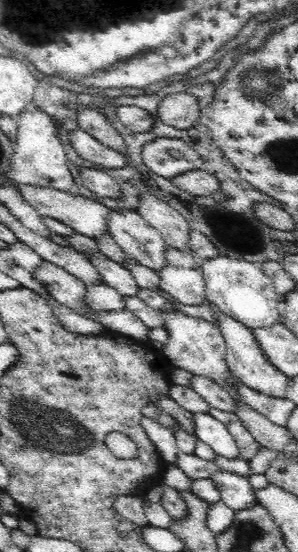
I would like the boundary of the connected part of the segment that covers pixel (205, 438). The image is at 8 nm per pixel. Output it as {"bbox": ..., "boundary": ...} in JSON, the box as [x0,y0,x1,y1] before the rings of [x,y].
{"bbox":[192,413,240,460],"boundary":[[[198,413],[192,415],[192,418],[198,439],[212,447],[216,454],[228,460],[240,459],[238,445],[224,424],[208,413]]]}

